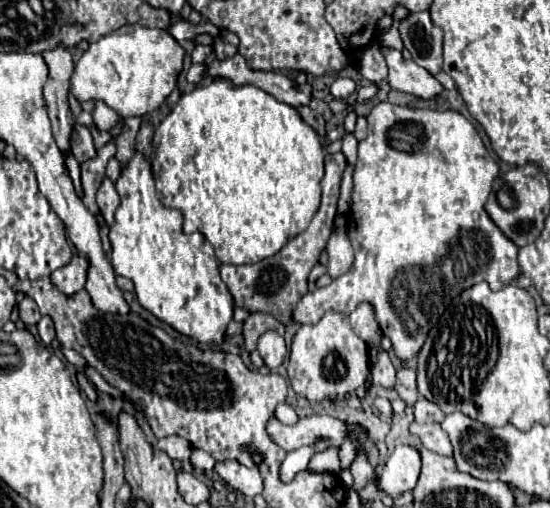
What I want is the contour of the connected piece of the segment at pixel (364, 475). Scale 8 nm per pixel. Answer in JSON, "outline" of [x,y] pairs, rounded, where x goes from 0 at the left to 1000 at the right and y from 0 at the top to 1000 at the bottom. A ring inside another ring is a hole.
{"outline":[[[649,892],[649,900],[642,904],[642,915],[635,919],[635,927],[642,931],[645,963],[649,963],[649,967],[656,967],[656,963],[667,955],[667,947],[675,947],[675,943],[685,947],[685,939],[682,939],[682,931],[678,931],[678,919],[675,919],[675,911],[667,907],[667,900],[664,900],[660,892]]]}

